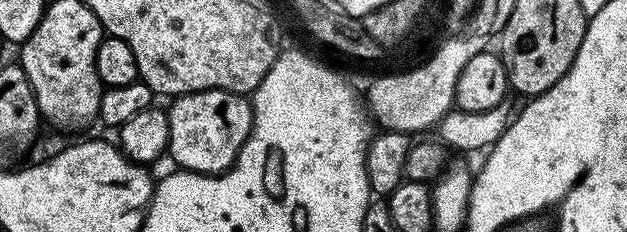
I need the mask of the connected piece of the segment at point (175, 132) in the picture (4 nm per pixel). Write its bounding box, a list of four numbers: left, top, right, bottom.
[167,90,252,174]

